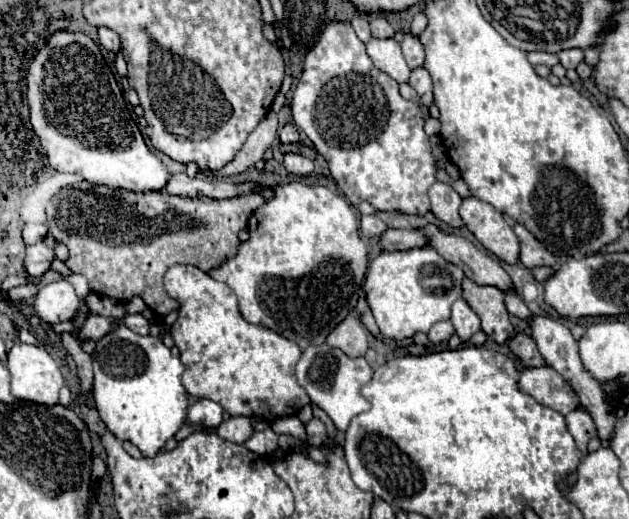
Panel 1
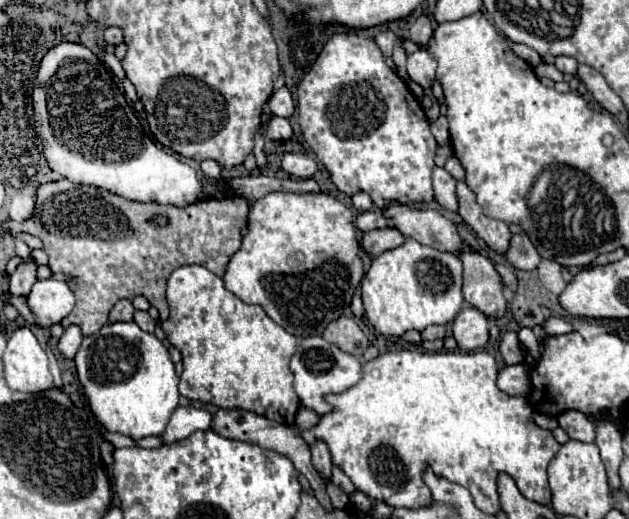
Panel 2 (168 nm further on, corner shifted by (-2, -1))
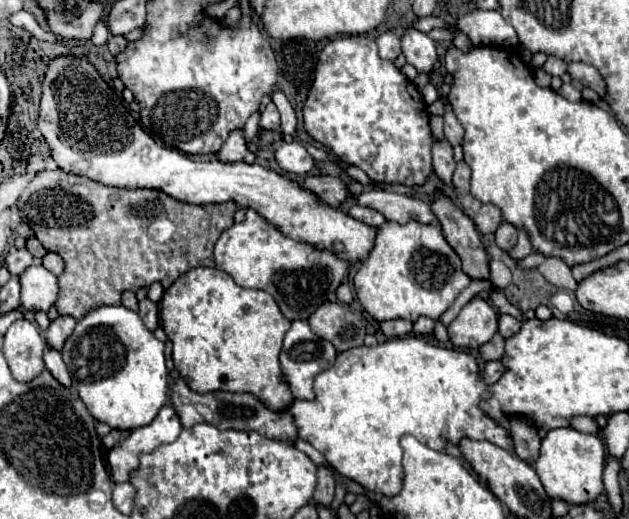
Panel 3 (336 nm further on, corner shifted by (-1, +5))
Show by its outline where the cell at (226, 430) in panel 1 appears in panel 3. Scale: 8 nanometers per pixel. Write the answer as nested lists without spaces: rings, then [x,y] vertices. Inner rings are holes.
[[[179,378],[179,380],[175,380],[175,386],[171,390],[171,400],[173,400],[173,406],[177,408],[177,412],[181,416],[183,428],[191,428],[193,424],[207,422],[207,424],[213,424],[221,430],[255,430],[265,438],[279,440],[285,444],[293,444],[297,440],[297,426],[293,422],[293,416],[289,412],[269,410],[253,394],[243,394],[243,392],[241,394],[237,394],[237,392],[199,394],[187,386],[185,378]]]

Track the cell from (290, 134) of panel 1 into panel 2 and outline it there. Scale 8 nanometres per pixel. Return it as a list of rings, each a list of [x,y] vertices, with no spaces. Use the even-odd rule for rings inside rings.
[[[272,116],[268,126],[266,126],[266,138],[270,140],[278,140],[278,142],[284,142],[292,136],[292,128],[290,128],[290,122],[286,118],[278,118],[278,116]]]

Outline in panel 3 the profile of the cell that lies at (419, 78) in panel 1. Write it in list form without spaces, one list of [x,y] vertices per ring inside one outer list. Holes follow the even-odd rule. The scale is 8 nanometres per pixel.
[[[407,30],[401,40],[401,50],[411,66],[419,74],[429,74],[433,70],[433,64],[437,60],[437,48],[435,42],[425,34],[417,30]]]

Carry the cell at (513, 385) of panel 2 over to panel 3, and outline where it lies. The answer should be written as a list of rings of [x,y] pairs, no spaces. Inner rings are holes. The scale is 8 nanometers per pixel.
[[[487,362],[483,368],[483,380],[487,384],[495,384],[505,372],[507,372],[507,366],[503,362]]]

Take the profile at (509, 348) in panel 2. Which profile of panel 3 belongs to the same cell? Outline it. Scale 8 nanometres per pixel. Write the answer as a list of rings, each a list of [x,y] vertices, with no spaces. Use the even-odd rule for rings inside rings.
[[[497,332],[497,334],[491,338],[491,342],[483,344],[483,346],[479,348],[479,352],[481,352],[481,356],[483,356],[485,360],[501,360],[503,354],[505,354],[505,338]]]

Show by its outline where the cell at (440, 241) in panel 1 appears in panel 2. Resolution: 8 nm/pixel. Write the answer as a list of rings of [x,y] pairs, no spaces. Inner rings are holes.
[[[390,202],[386,208],[382,208],[382,214],[392,220],[392,226],[402,236],[412,236],[422,244],[452,254],[458,254],[462,246],[462,238],[456,226],[436,210],[412,208],[408,204]]]

